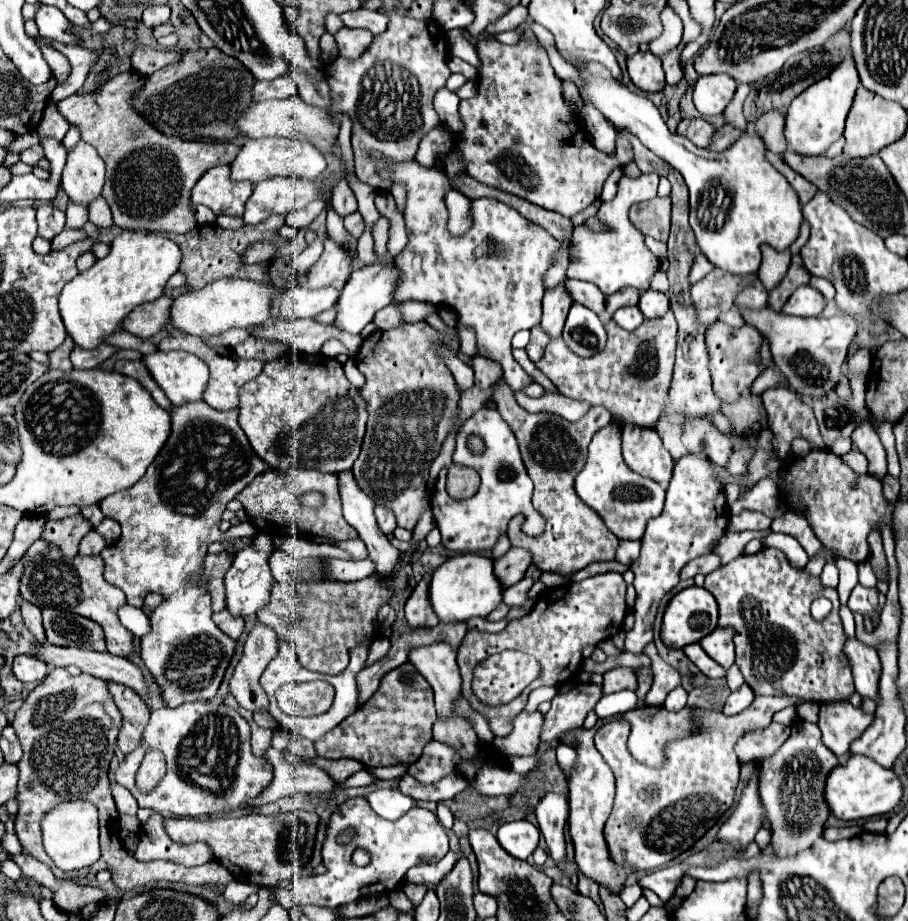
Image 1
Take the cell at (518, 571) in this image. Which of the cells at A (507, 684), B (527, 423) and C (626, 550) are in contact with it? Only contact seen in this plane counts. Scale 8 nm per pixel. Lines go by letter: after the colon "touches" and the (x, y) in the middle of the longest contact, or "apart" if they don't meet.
A: apart
B: touches (525, 549)
C: apart

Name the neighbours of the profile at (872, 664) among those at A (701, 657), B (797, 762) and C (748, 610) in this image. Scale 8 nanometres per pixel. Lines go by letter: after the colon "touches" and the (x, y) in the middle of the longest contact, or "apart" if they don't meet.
A: apart
B: apart
C: touches (849, 663)

